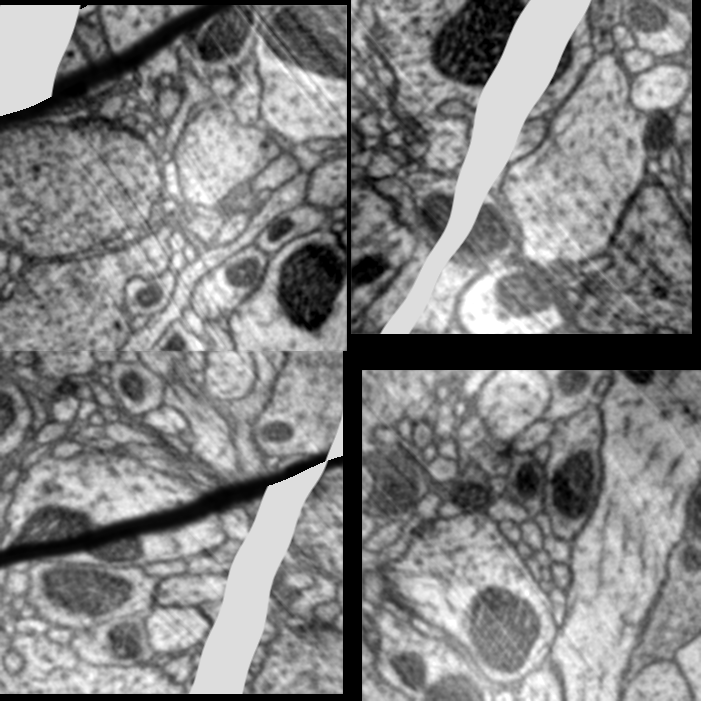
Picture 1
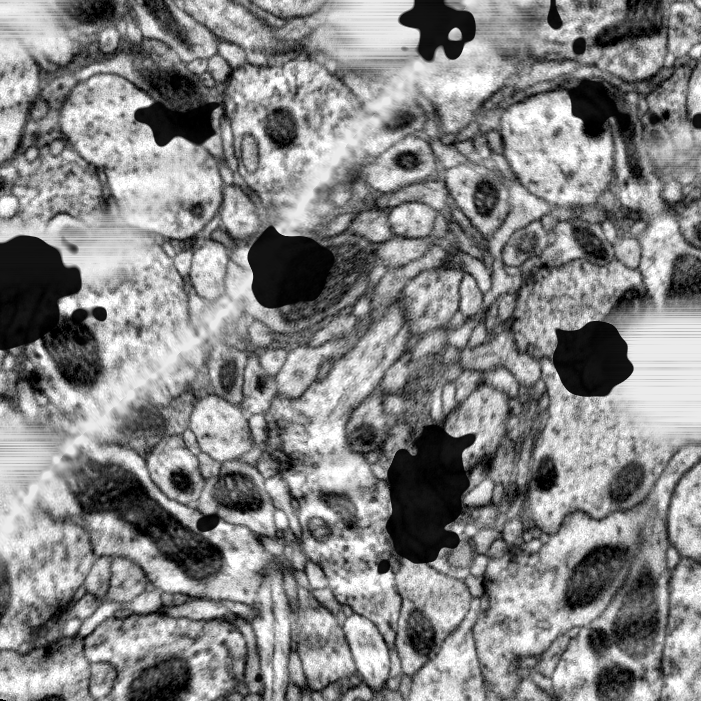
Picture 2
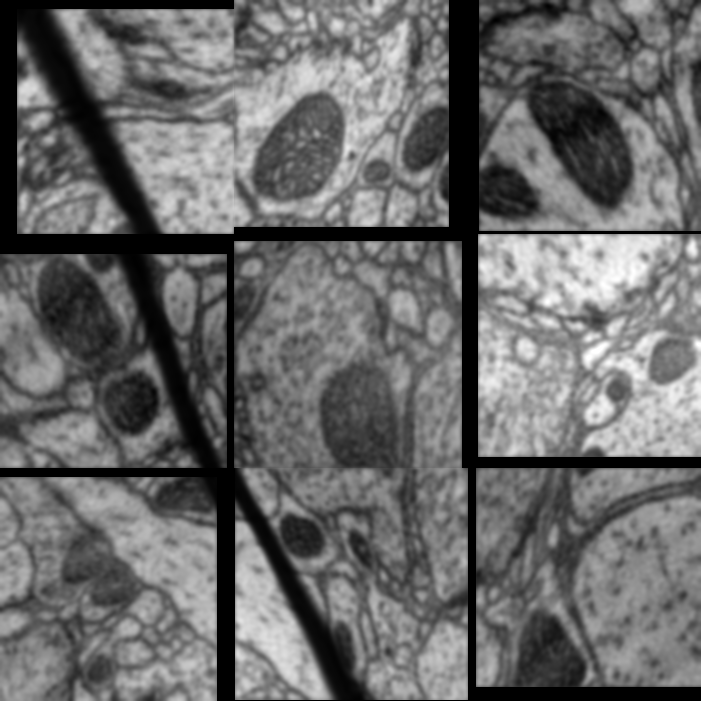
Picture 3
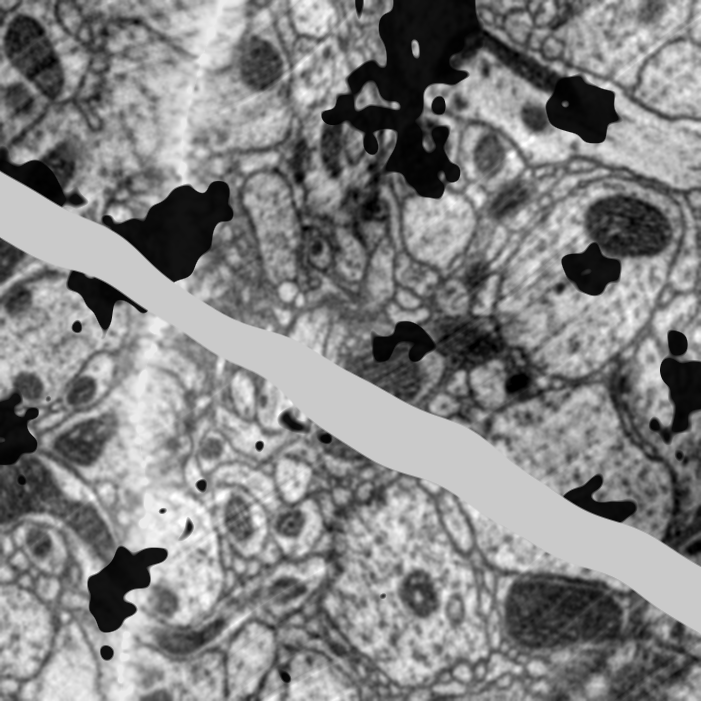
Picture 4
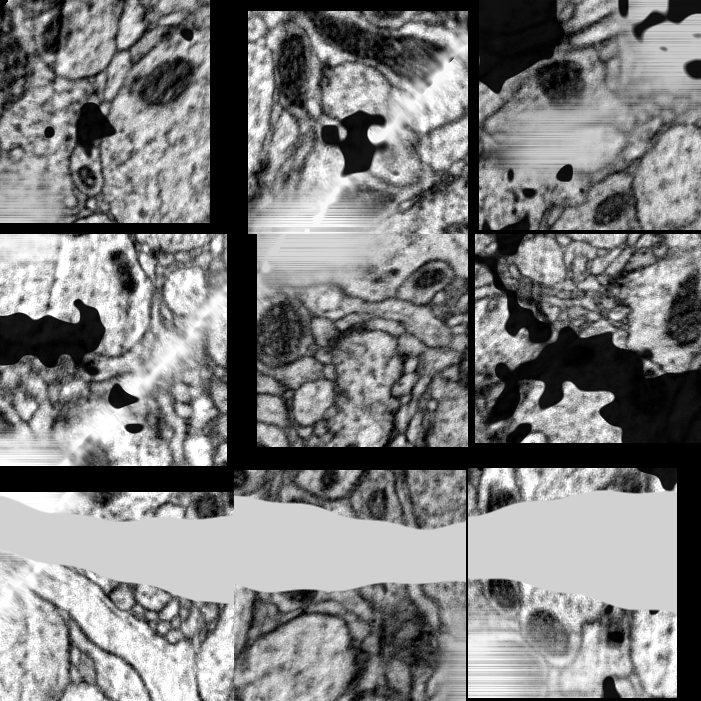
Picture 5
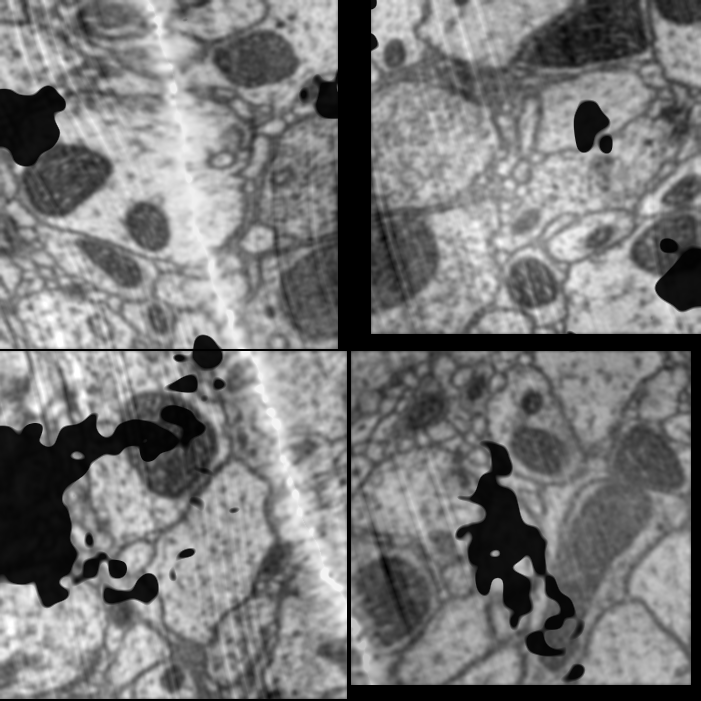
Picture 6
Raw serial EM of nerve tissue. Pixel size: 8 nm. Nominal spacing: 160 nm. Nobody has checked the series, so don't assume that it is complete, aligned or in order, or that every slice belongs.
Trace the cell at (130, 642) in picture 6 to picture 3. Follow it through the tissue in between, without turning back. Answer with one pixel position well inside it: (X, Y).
(73, 33)

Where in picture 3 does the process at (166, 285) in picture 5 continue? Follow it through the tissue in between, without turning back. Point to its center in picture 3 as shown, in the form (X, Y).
(180, 303)

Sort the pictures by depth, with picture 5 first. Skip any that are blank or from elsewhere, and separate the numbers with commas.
5, 2, 4, 1, 3, 6

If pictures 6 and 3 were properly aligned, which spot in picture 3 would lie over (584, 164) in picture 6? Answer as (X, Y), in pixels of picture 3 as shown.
(413, 673)

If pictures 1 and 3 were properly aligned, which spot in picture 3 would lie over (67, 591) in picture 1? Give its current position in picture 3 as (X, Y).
(424, 131)

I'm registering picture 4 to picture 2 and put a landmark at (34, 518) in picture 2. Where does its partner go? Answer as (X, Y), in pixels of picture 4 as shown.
(615, 83)

